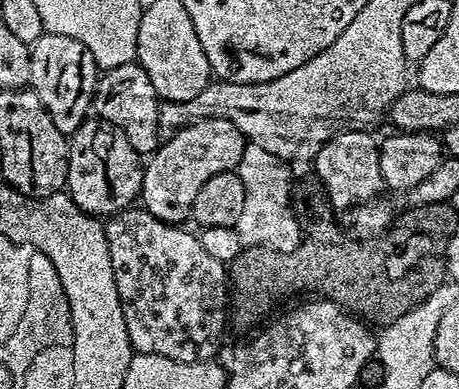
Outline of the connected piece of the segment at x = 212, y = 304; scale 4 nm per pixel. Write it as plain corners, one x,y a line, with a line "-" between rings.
125,208
122,210
125,210
122,214
117,214
109,223
104,223
103,229
107,236
107,248
115,276
115,288
119,292
119,300
123,308
123,320
127,324
127,336
131,340
134,351
138,354
150,354
151,356
167,356
167,360
175,360
176,362
207,362
216,359
217,353
221,350
221,337
225,334
225,322
227,326
227,311
231,306
231,287
227,277
226,263
213,259
203,248
201,239
196,233
188,234
187,231
181,230
185,228
180,225
159,220
143,208

